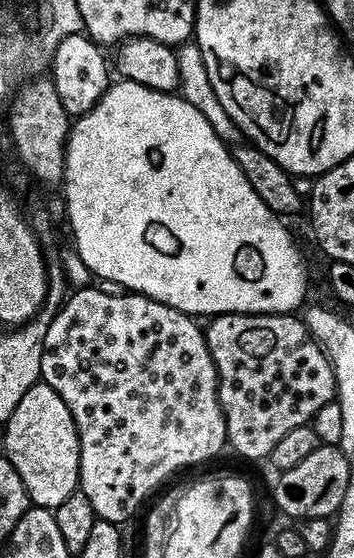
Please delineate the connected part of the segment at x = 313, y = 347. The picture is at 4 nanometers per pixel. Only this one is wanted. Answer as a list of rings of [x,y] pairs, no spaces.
[[[294,313],[289,314],[216,314],[210,319],[211,323],[206,323],[205,333],[207,335],[207,347],[213,356],[213,364],[217,368],[219,377],[219,403],[225,416],[227,425],[227,441],[230,449],[235,449],[243,458],[263,458],[270,459],[273,448],[277,448],[277,440],[282,440],[288,432],[293,432],[293,428],[301,428],[308,425],[312,418],[325,408],[325,404],[336,401],[335,396],[335,373],[331,367],[331,361],[327,359],[327,354],[319,346],[317,339],[312,336],[307,327],[307,323],[302,317]]]

